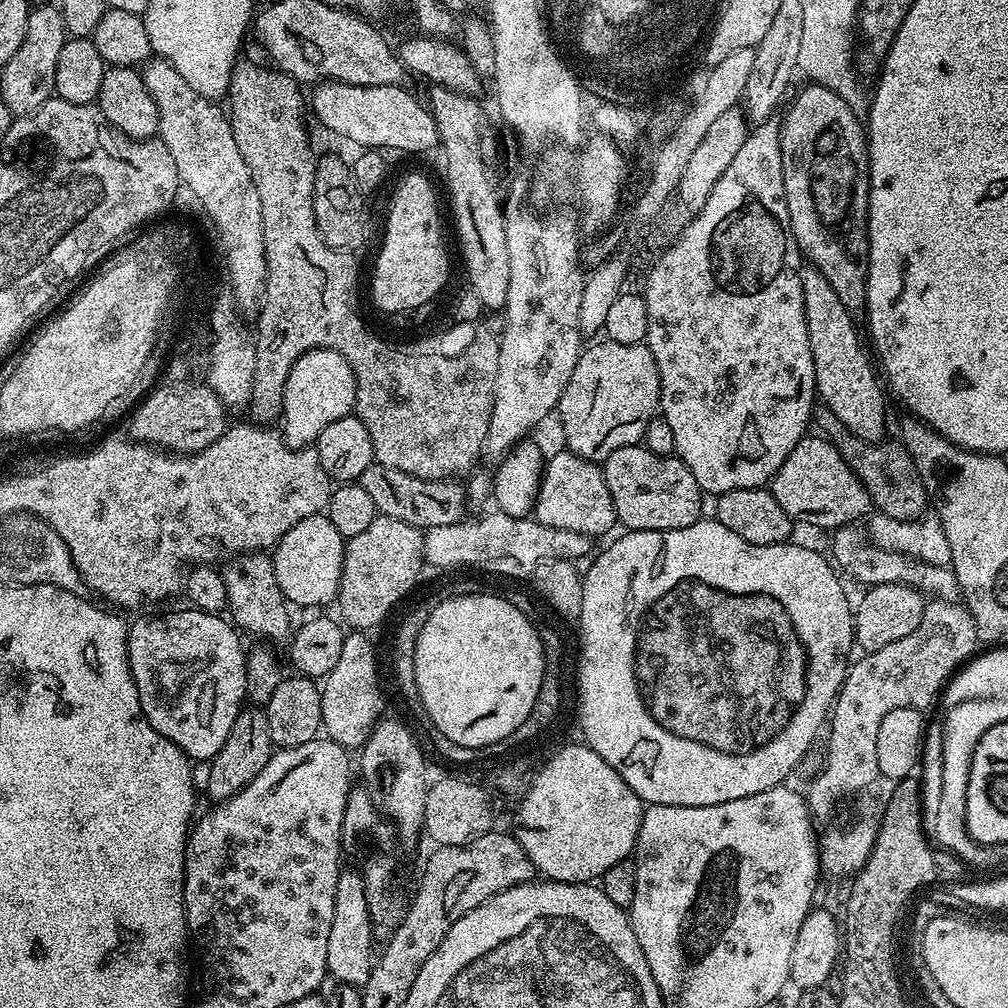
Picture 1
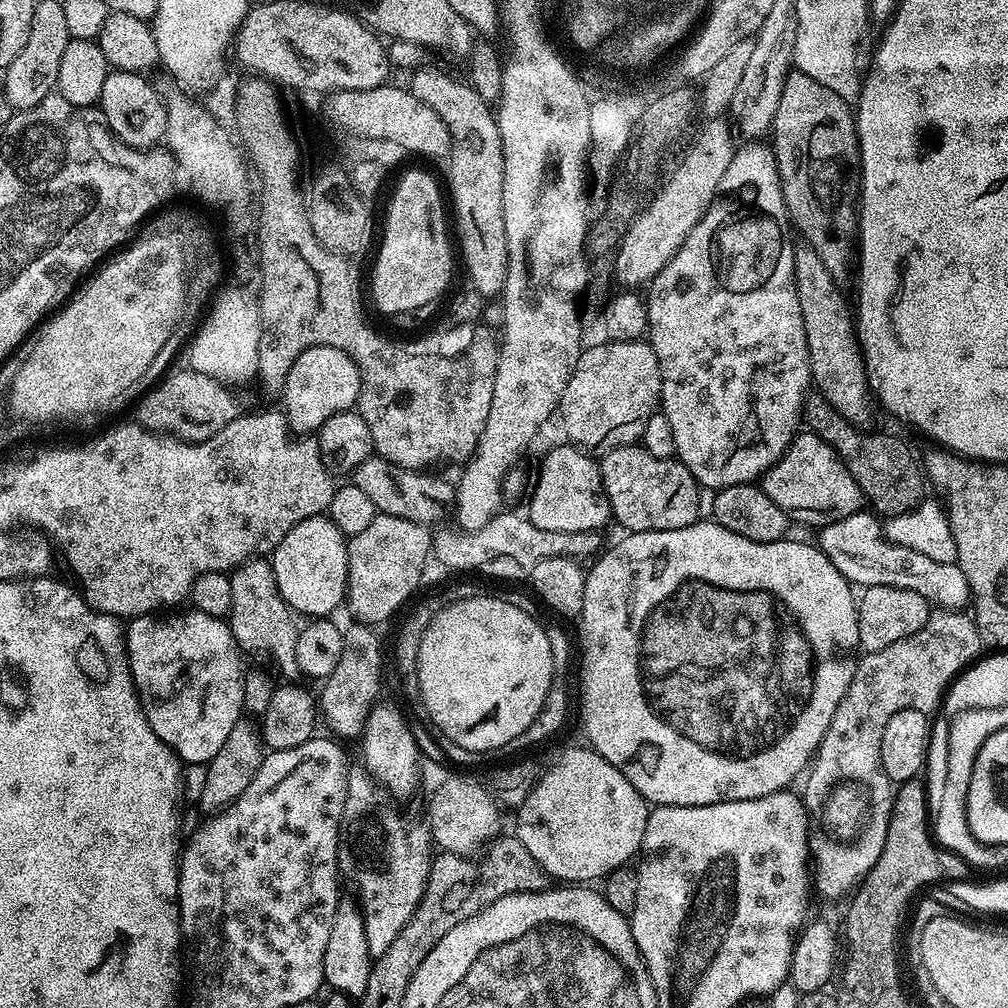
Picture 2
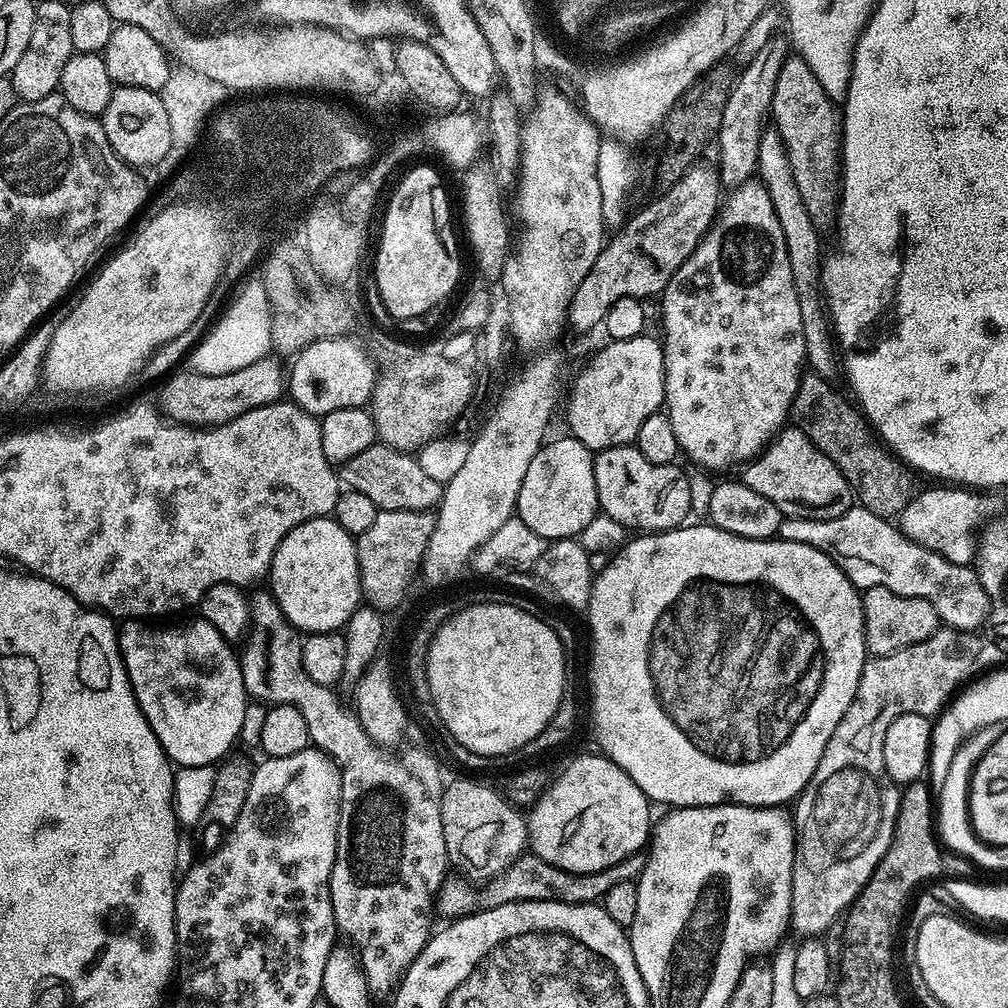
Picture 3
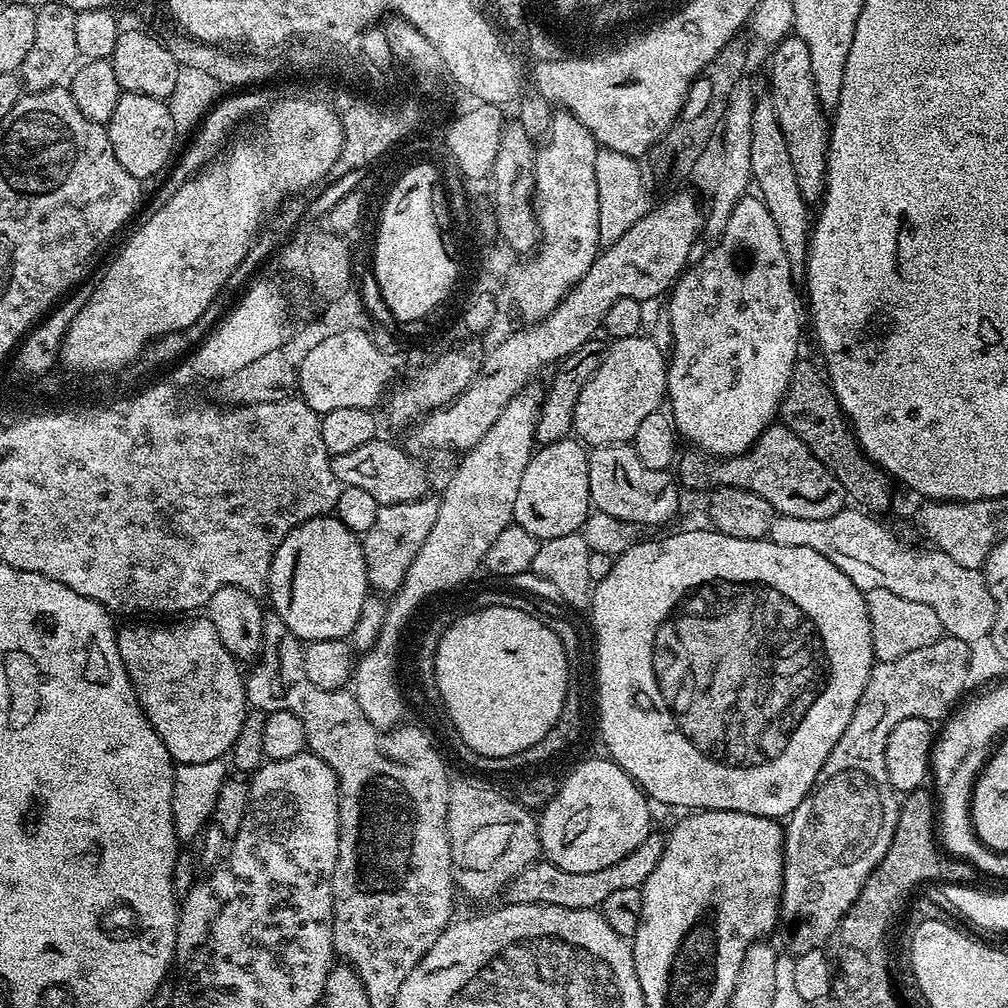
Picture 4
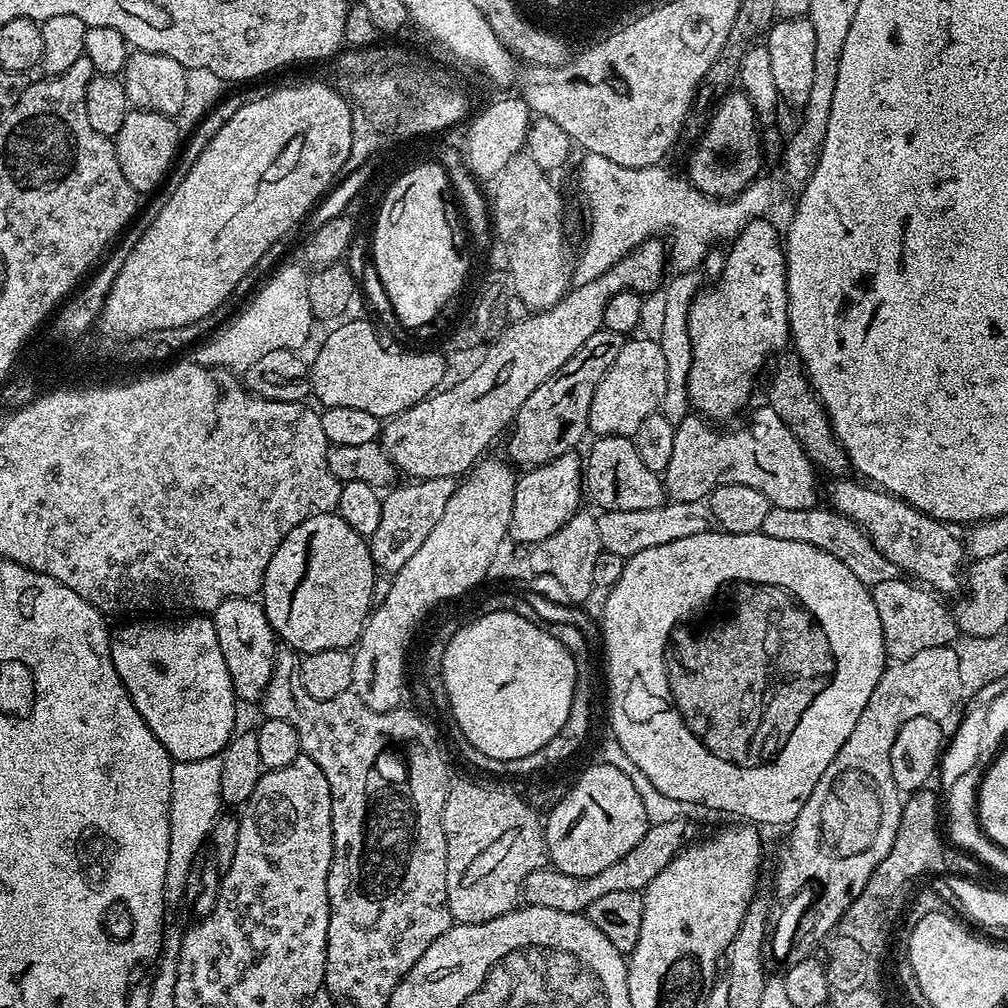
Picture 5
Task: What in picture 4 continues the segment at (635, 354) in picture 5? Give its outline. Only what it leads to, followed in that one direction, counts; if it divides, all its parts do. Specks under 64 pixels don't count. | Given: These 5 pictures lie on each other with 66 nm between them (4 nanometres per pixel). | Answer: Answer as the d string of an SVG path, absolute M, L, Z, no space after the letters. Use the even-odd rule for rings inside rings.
M641 334L612 340L610 347L603 353L600 365L593 376L582 386L578 394L577 405L574 406L572 427L575 435L585 445L600 448L604 444L627 444L631 441L634 430L642 423L642 418L654 414L665 403L668 386L668 364L665 349L660 348L648 336Z

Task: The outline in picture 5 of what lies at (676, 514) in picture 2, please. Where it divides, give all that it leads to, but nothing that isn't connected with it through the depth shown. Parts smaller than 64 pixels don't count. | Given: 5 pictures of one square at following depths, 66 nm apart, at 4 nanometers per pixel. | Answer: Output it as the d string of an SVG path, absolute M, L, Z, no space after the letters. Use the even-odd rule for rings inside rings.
M601 436L593 439L592 449L582 460L584 473L583 487L586 496L597 504L597 509L613 512L614 510L654 510L665 503L666 493L663 479L651 472L638 458L631 439L626 436Z

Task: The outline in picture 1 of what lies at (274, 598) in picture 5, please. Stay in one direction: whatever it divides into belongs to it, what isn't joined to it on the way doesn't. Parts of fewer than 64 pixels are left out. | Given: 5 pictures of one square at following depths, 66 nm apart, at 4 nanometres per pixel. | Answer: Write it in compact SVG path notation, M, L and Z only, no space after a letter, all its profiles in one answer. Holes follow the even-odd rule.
M324 514L302 518L298 526L286 530L271 553L271 558L278 586L289 605L301 604L304 608L316 608L331 600L333 603L339 597L345 543L346 537L334 530L334 522L330 522Z

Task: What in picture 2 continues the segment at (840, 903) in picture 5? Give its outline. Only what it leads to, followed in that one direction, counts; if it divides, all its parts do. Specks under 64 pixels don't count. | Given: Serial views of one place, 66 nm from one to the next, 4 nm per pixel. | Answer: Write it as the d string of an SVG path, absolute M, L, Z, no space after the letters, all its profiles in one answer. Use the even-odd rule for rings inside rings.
M960 610L933 611L926 626L922 626L918 634L901 638L891 646L886 646L886 650L864 652L857 659L848 693L842 698L838 710L834 710L834 718L830 718L830 726L807 769L808 781L802 791L804 811L814 828L816 824L817 830L822 833L809 835L806 840L810 855L810 884L815 895L817 892L828 900L836 900L844 895L847 897L874 866L874 862L878 862L878 854L882 854L890 826L894 795L892 779L882 770L880 761L882 733L886 730L886 722L890 722L898 710L935 713L941 707L952 681L981 655L982 643L975 619L971 615L964 615L968 614Z

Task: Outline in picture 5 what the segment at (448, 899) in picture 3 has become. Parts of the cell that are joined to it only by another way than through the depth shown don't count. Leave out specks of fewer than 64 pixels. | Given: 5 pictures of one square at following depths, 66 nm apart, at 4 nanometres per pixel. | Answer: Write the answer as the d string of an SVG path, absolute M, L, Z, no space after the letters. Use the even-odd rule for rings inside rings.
M684 818L672 822L649 824L646 834L638 838L638 846L629 850L618 862L606 866L606 870L598 870L593 876L571 876L562 874L558 869L545 866L526 874L522 889L522 900L525 905L546 906L546 910L562 910L563 912L587 913L590 902L602 898L611 892L630 890L631 892L643 893L666 866L679 854L680 849L685 847L688 836L688 824Z

